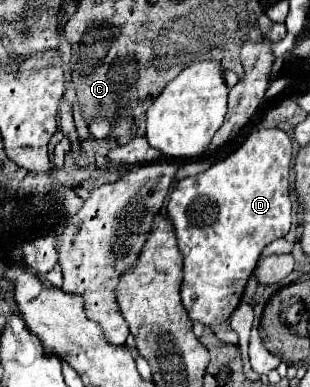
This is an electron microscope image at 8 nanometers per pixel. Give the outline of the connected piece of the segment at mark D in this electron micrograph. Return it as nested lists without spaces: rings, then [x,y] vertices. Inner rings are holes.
[[[258,129],[226,159],[214,163],[204,173],[182,179],[174,185],[166,213],[170,215],[178,249],[184,255],[182,301],[192,321],[198,321],[214,331],[222,343],[238,345],[238,333],[230,327],[230,317],[236,311],[244,287],[256,269],[260,253],[272,241],[284,237],[292,223],[292,201],[288,193],[292,141],[282,129]]]

